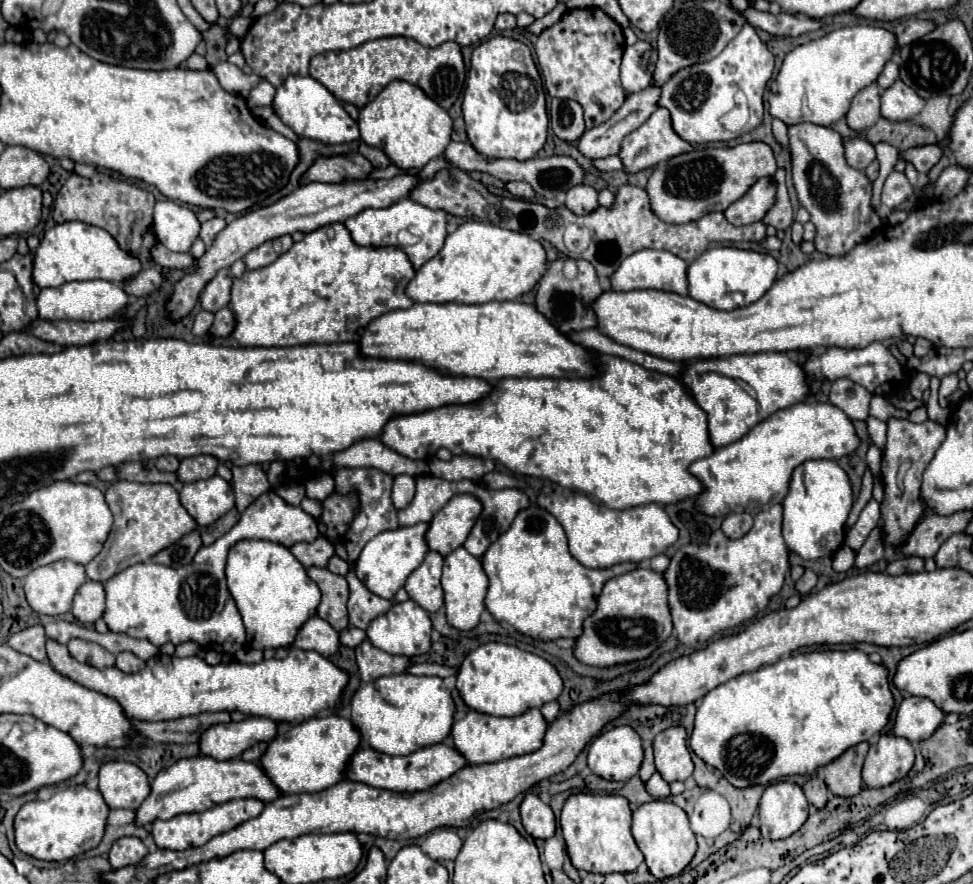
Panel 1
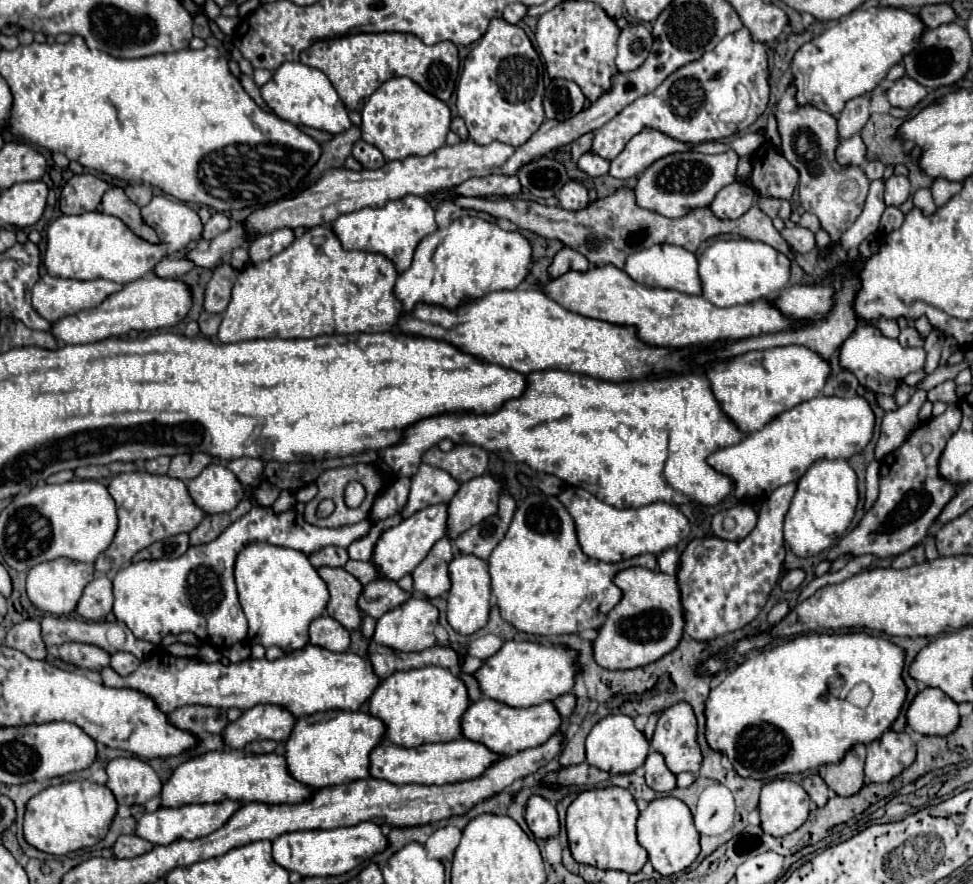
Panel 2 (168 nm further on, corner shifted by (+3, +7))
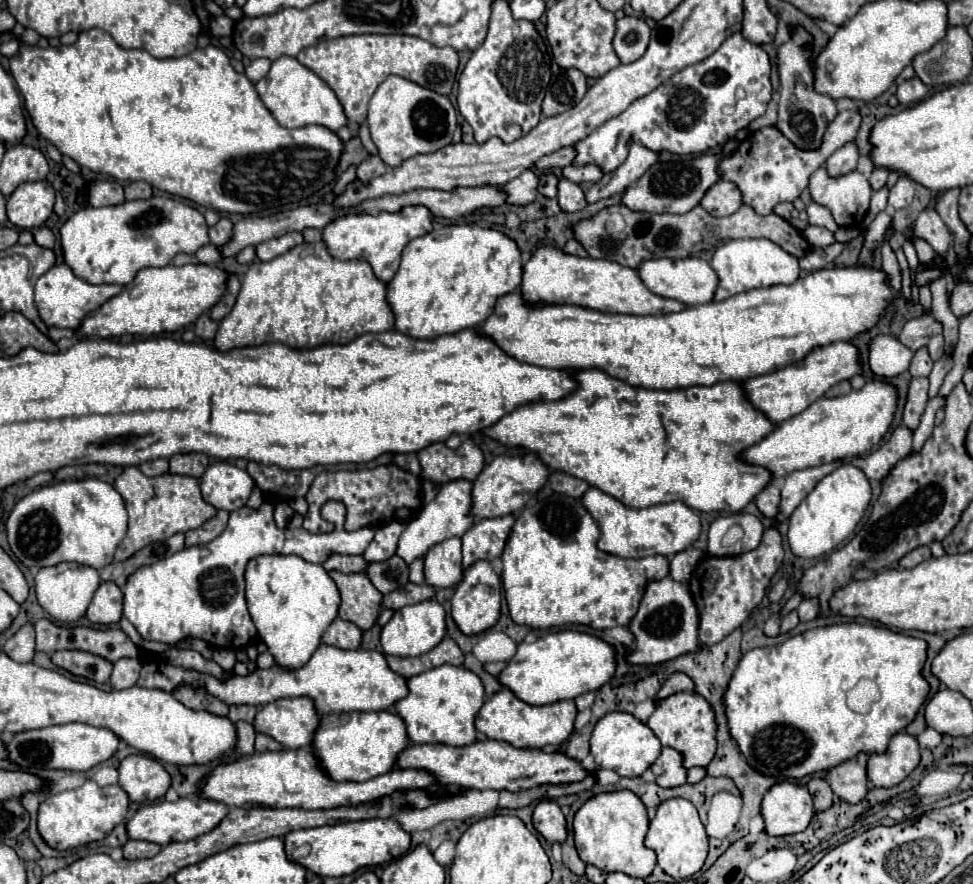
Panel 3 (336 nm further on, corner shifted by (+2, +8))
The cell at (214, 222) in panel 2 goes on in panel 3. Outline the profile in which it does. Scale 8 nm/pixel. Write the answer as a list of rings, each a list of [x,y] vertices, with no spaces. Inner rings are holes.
[[[222,216],[220,222],[218,222],[216,226],[210,228],[210,242],[216,244],[216,246],[226,244],[226,240],[230,240],[230,232],[232,232],[232,228],[234,228],[232,220],[230,220],[228,216]]]

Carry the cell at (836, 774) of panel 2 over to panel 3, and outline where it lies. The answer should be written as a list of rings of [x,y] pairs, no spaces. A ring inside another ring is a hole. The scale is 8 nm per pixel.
[[[858,754],[856,758],[834,766],[832,770],[828,770],[826,780],[840,800],[848,804],[862,802],[868,792],[866,754]]]

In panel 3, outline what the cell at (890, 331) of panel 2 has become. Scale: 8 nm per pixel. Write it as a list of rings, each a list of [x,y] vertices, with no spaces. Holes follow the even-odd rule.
[[[884,242],[880,250],[882,250],[882,268],[888,272],[890,282],[892,282],[892,288],[894,290],[900,290],[900,266],[896,262],[896,254],[890,248],[888,242]]]

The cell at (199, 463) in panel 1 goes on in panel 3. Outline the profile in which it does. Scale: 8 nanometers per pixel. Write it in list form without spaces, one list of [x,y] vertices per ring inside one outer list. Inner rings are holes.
[[[176,454],[170,458],[170,474],[184,474],[184,476],[194,476],[200,478],[210,460],[206,454]]]

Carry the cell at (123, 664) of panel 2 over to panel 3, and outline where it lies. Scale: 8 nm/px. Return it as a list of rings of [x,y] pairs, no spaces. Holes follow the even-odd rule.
[[[122,658],[118,662],[114,662],[114,670],[110,676],[110,686],[114,690],[124,690],[136,684],[138,676],[140,676],[140,668],[142,664],[134,658]]]

